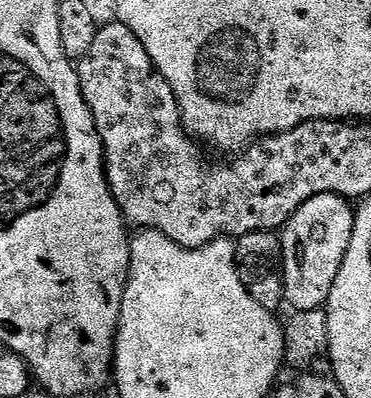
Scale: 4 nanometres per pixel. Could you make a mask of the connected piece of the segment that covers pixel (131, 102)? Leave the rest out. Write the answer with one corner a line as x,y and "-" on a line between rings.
113,22
97,27
90,50
78,61
78,71
84,101
90,106
104,147
104,173
129,225
160,232
184,248
201,248
212,240
283,229
296,207
312,196
312,187
298,181
300,170
294,165
297,156
292,148
296,148
296,140
304,135
301,129
288,132
288,148
284,148
284,140
278,140
273,134
249,143
233,164
211,164
204,157
205,149
193,139
180,119
174,90
170,90
142,42
138,42
125,24

